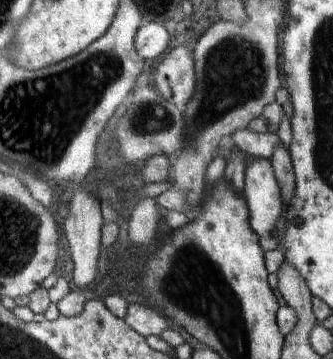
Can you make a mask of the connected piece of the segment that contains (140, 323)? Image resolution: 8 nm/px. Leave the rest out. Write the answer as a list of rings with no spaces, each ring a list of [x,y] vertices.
[[[128,304],[125,321],[144,337],[160,337],[171,324],[171,320],[166,318],[159,310],[153,306],[141,304]]]

